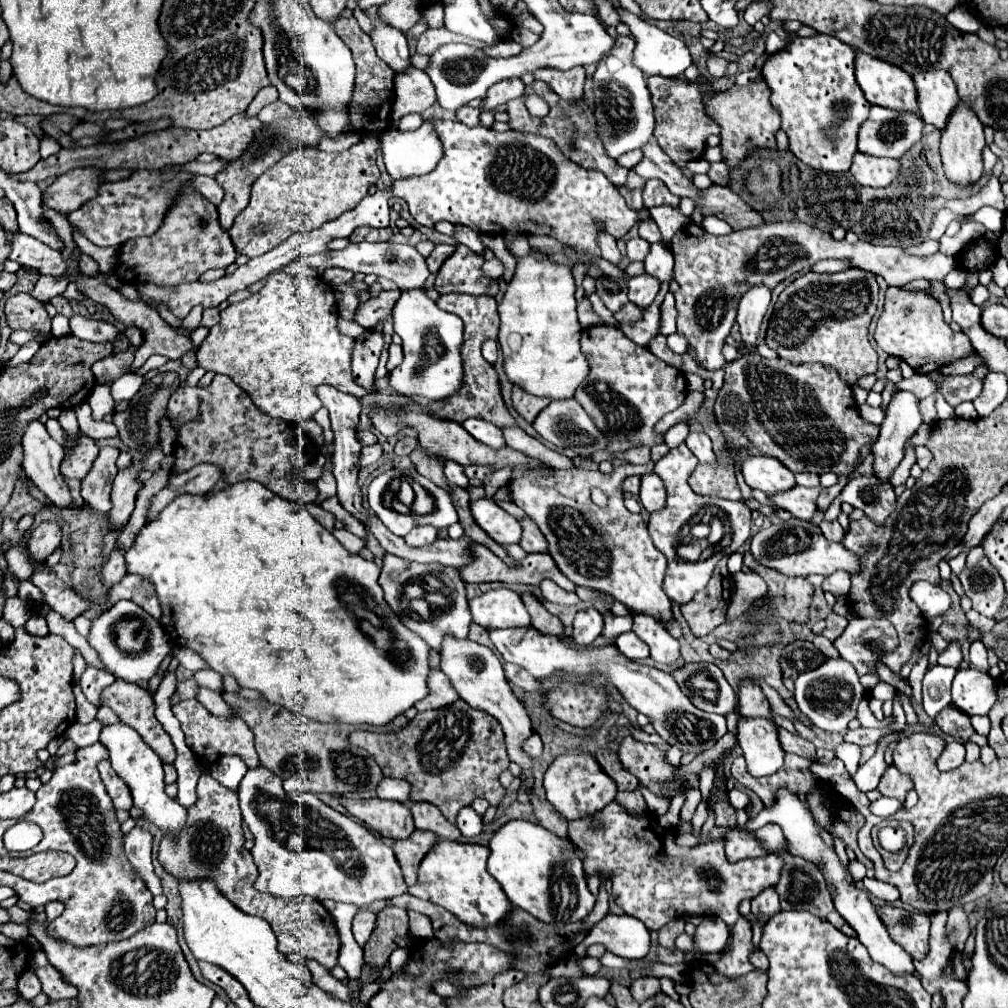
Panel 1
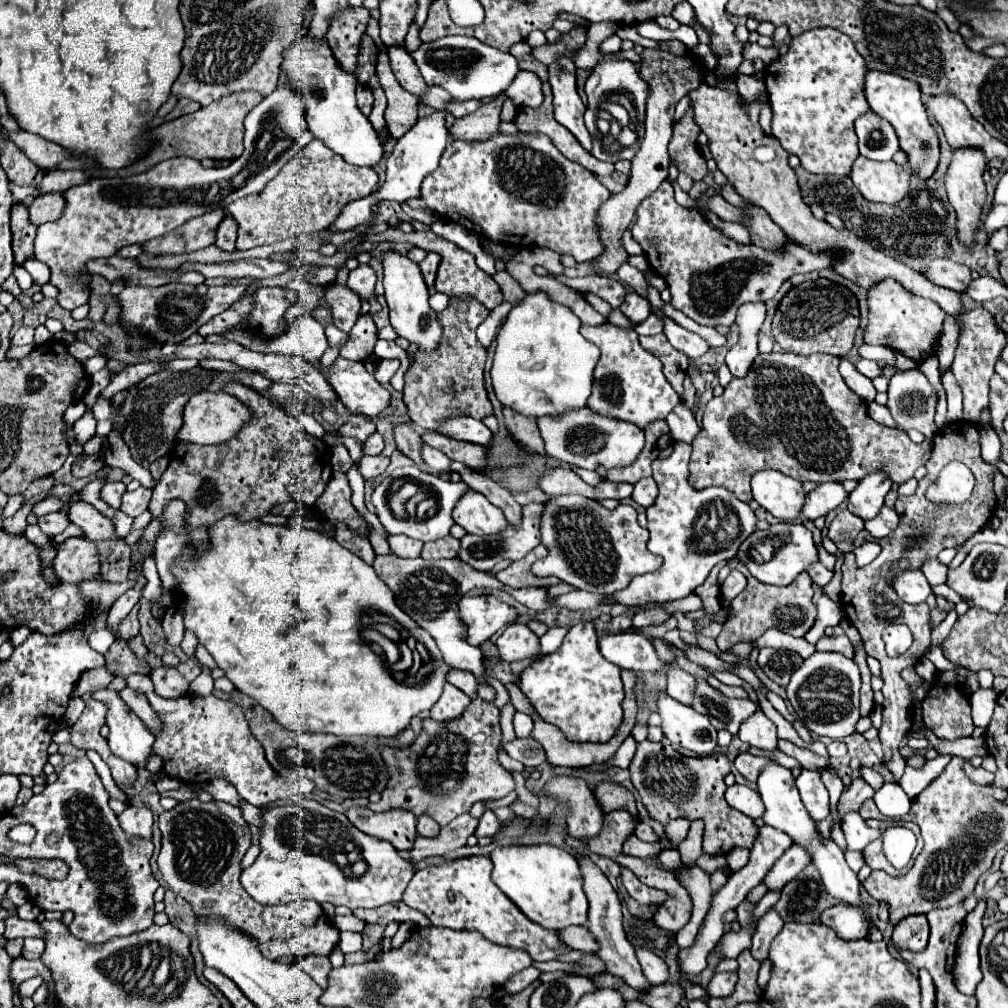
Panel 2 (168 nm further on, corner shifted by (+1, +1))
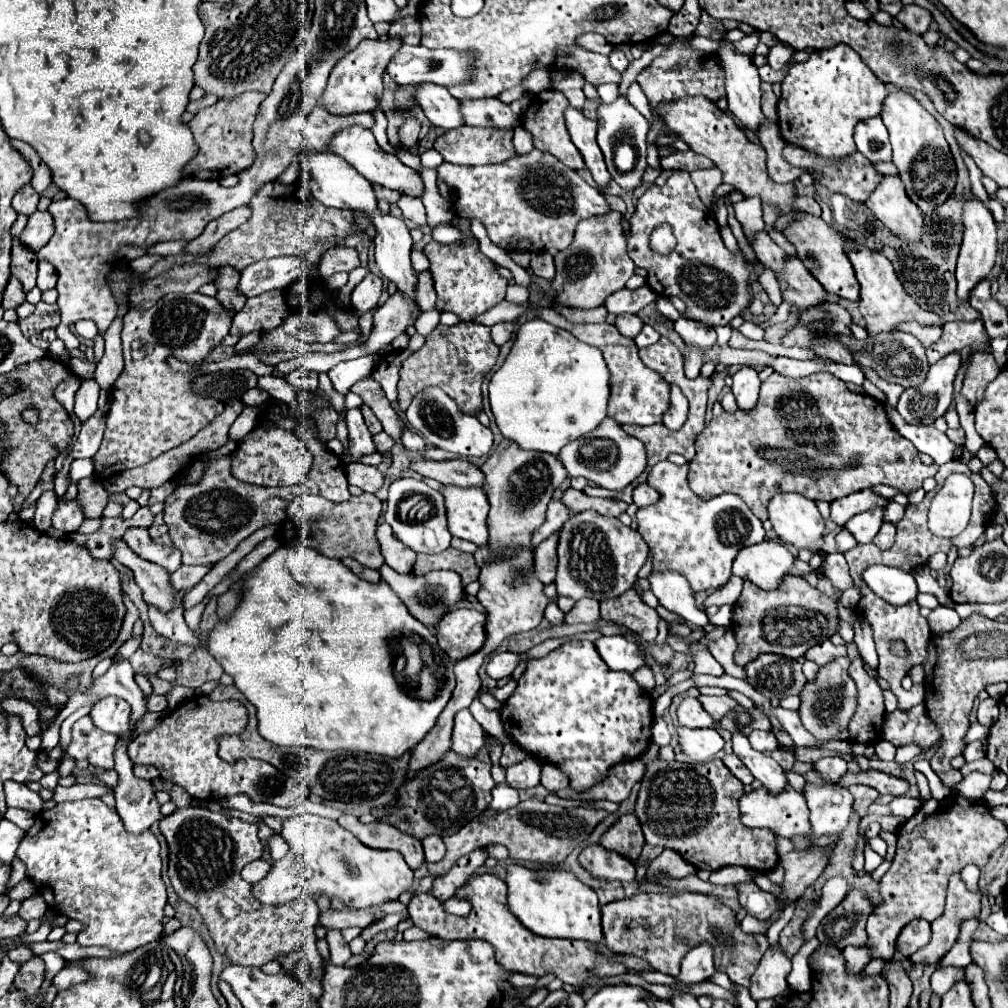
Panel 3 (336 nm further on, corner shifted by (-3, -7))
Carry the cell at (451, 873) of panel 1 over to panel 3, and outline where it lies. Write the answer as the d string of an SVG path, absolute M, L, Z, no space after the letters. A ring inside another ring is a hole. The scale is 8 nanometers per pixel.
M480 873L466 885L456 889L458 899L466 899L472 905L472 911L466 917L448 915L442 907L442 901L436 899L432 893L414 895L408 903L410 919L416 927L424 929L432 937L440 939L486 939L494 945L498 961L504 969L516 973L530 973L530 975L546 975L554 973L558 979L570 985L582 985L588 977L608 977L620 975L626 971L620 963L610 963L606 959L608 949L604 945L590 945L588 941L572 941L572 939L546 939L528 931L516 915L510 913L506 905L506 883L492 873ZM602 953L602 955L600 955Z

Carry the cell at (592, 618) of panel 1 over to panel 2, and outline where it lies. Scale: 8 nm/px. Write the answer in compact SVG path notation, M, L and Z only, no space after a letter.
M592 621L572 625L558 651L536 659L520 675L520 689L536 713L546 723L556 725L572 743L606 743L622 723L624 687L620 667L602 657Z

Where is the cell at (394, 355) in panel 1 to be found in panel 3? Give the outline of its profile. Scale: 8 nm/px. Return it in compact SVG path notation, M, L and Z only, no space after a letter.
M394 353L388 361L384 359L384 355L380 357L380 363L376 367L376 371L372 373L372 377L382 385L386 397L394 403L398 397L398 373L400 373L400 355Z

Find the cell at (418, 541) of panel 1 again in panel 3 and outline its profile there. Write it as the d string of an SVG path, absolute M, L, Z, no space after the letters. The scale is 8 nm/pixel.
M388 523L378 525L376 539L378 539L380 547L382 547L382 555L384 555L386 563L392 569L396 569L398 573L412 573L412 567L416 563L416 553L394 537Z

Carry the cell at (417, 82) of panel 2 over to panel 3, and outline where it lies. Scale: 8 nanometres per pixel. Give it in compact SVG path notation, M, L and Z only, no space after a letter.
M420 83L416 85L416 101L434 127L454 129L464 125L464 121L460 121L458 101L448 93L448 89L434 83Z

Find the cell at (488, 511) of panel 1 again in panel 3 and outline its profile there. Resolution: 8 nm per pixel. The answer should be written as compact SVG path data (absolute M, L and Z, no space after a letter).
M444 487L442 495L448 509L448 529L454 537L466 539L480 545L486 545L490 539L488 533L488 499L482 489L460 489Z

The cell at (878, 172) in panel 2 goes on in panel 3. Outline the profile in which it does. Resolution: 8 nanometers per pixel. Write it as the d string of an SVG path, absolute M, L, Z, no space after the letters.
M882 175L878 187L866 201L866 207L896 235L916 241L924 233L922 213L904 191L898 175Z

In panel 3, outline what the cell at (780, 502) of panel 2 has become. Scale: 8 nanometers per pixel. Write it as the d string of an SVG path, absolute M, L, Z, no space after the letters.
M778 493L768 503L768 519L782 541L798 549L822 549L824 519L812 499L800 493Z

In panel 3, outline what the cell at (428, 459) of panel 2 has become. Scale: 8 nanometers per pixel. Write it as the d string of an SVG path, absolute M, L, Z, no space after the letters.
M404 429L404 433L402 433L402 443L404 443L404 447L406 449L410 449L410 451L416 451L416 453L424 453L424 449L426 449L426 441L418 435L418 433L414 433L414 431L410 431L410 429Z

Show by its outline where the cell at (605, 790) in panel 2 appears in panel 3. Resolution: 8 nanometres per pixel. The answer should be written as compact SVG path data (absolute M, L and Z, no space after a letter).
M624 813L600 837L600 845L628 857L630 861L636 861L642 851L642 845L644 845L644 835L642 835L642 827L640 827L638 819L634 817L634 813Z

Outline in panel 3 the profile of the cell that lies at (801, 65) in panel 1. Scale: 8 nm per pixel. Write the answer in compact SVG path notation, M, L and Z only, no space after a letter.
M838 43L830 49L812 51L806 61L794 63L782 81L782 97L778 101L780 135L788 145L802 147L824 159L842 161L844 157L856 153L856 145L854 145L854 137L852 137L856 123L880 115L882 101L886 95L888 95L886 85L868 69L868 65L864 65L860 55L854 49L850 49L848 45Z

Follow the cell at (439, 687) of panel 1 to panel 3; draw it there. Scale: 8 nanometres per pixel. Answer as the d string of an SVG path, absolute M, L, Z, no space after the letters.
M460 709L454 715L454 729L452 729L452 749L464 757L472 757L484 745L484 729L482 725L470 715L468 709Z

